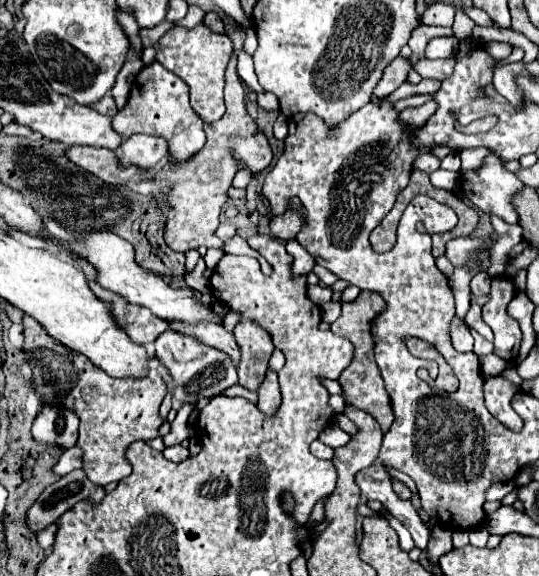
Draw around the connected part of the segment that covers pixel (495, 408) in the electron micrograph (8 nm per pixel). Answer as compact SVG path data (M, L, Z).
M491 377L485 383L485 405L493 413L495 419L499 419L503 425L507 425L513 431L521 429L521 417L511 407L511 397L519 391L517 385L513 385L509 379L503 377Z

